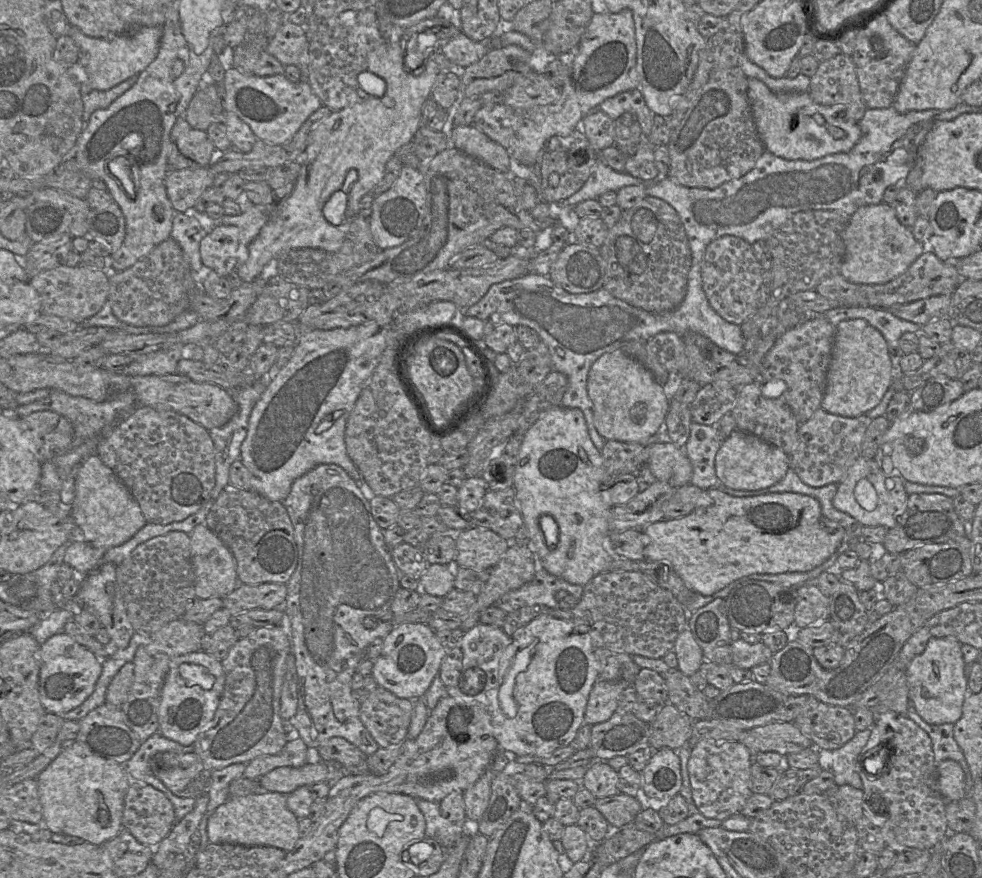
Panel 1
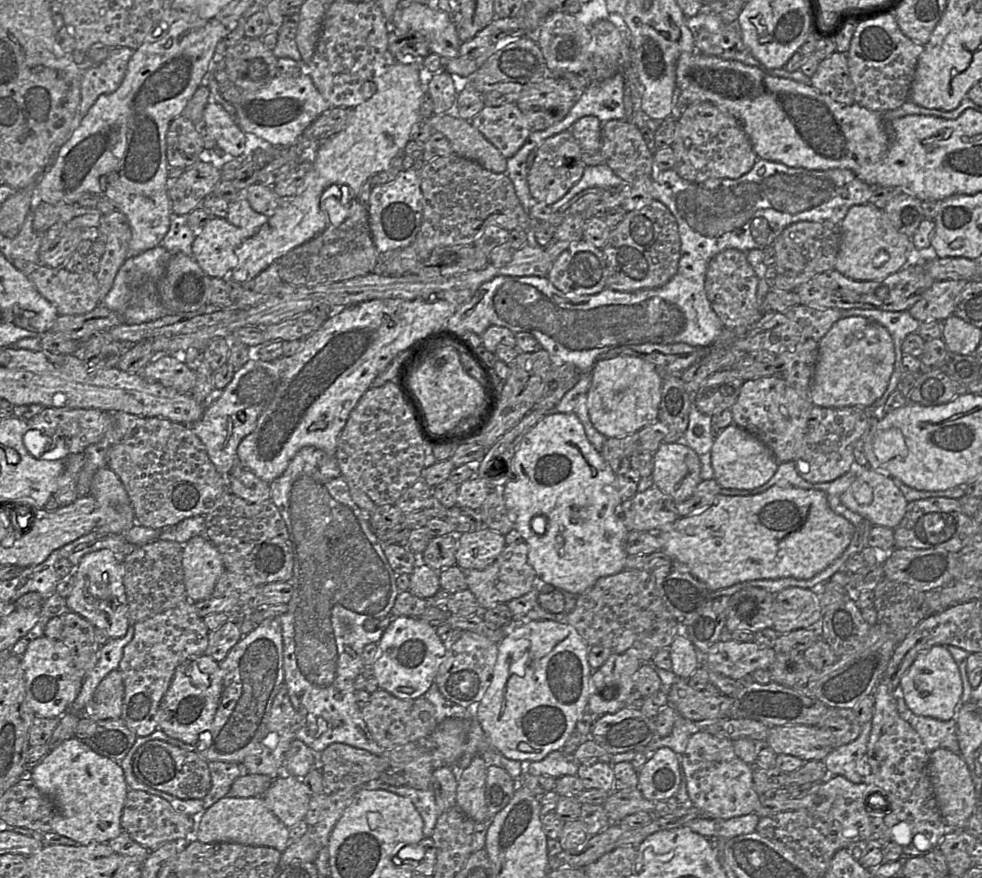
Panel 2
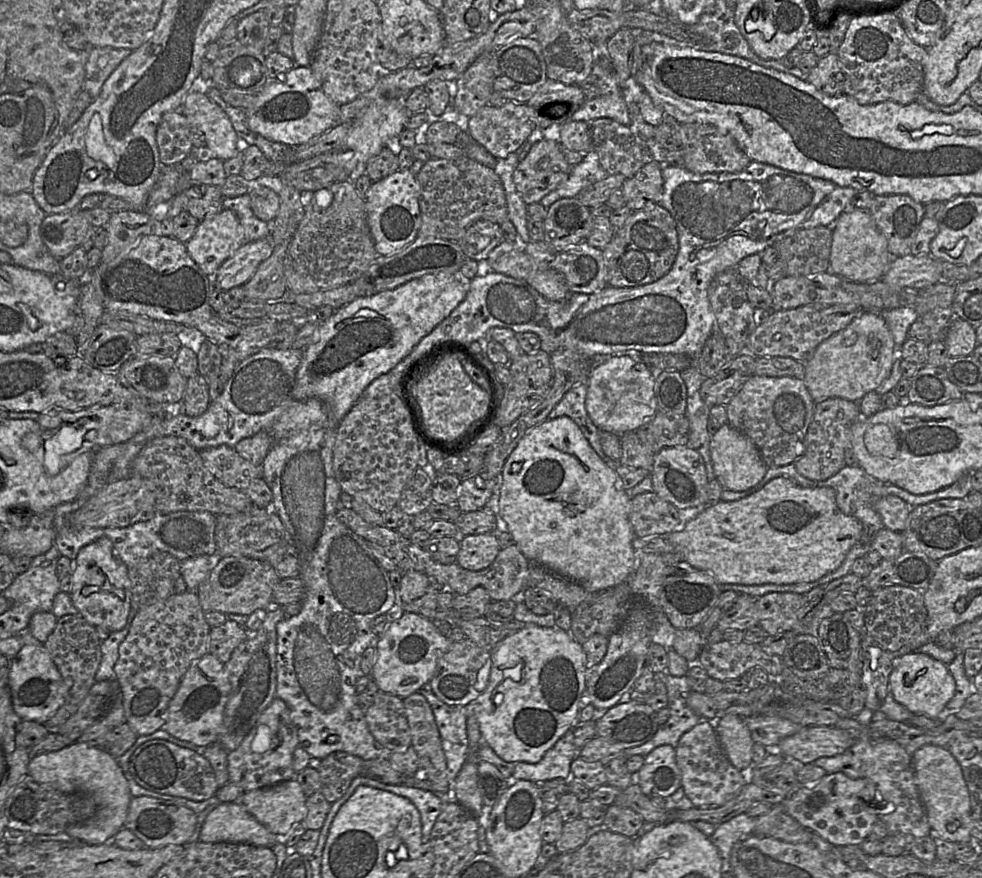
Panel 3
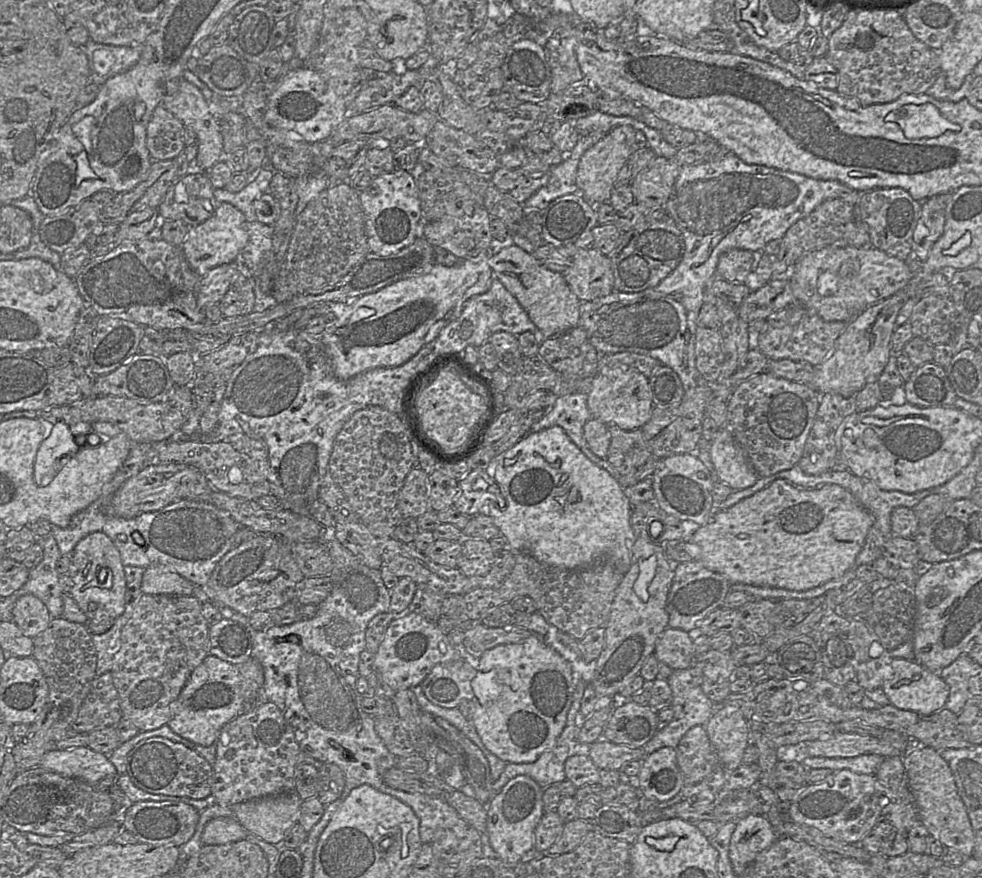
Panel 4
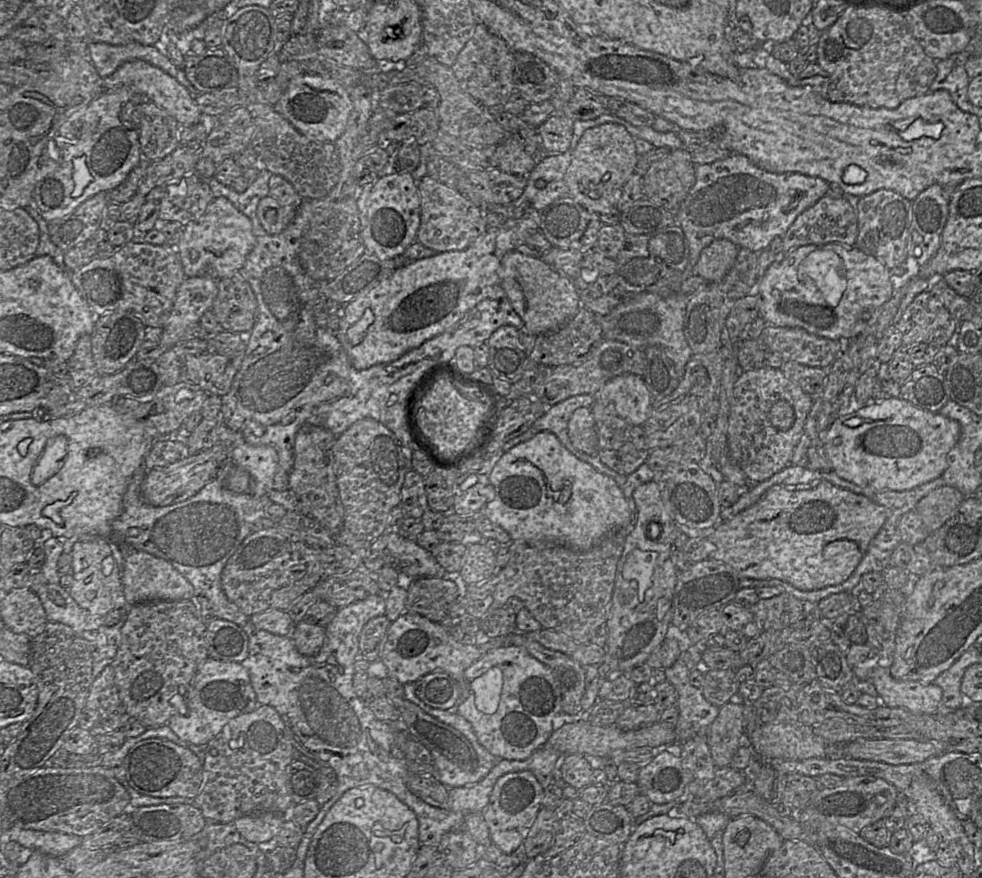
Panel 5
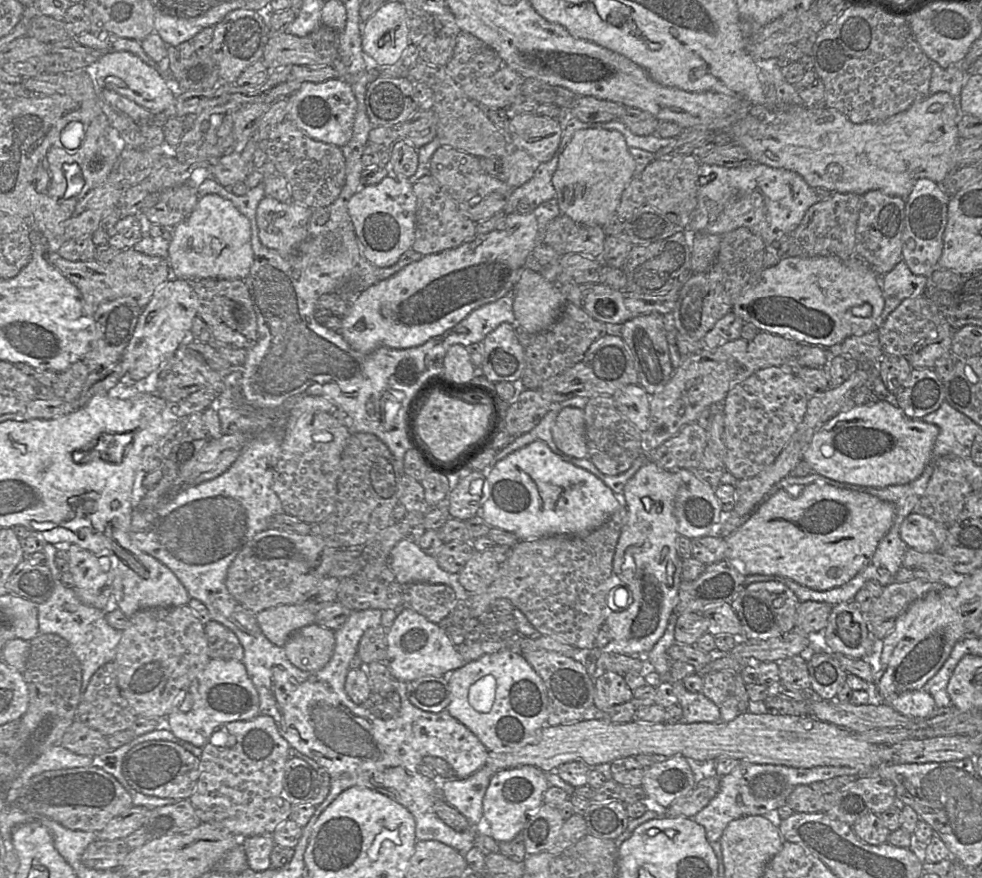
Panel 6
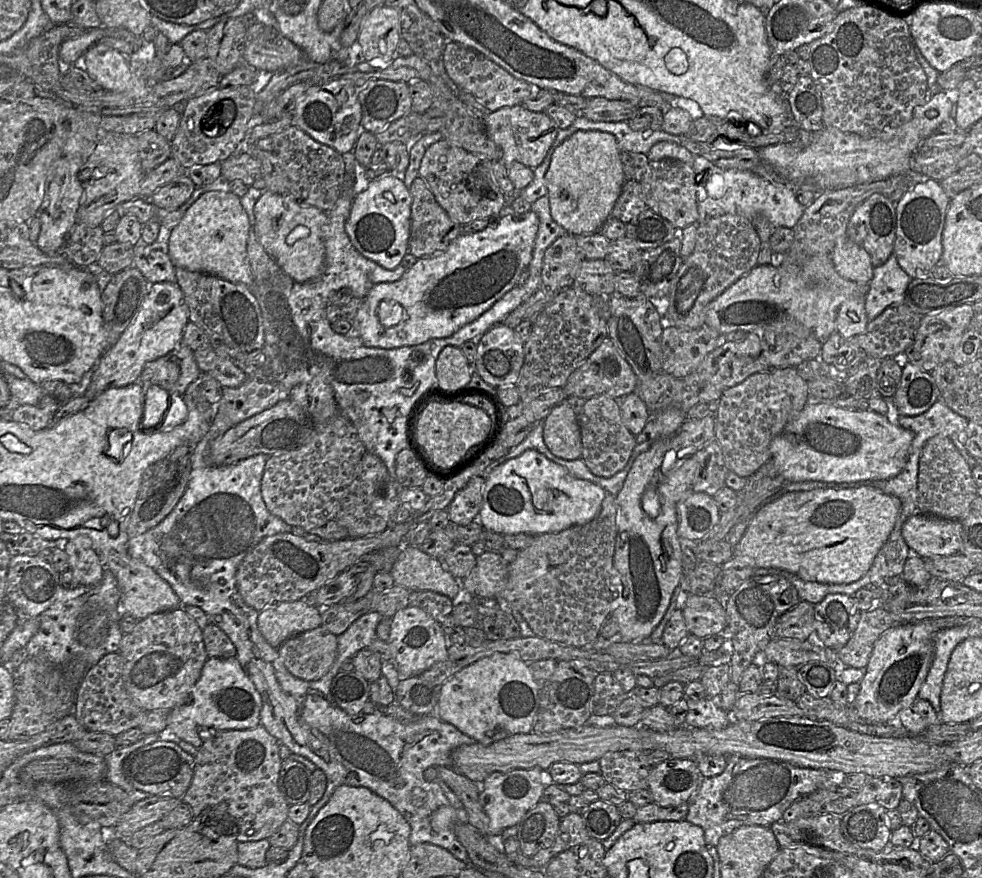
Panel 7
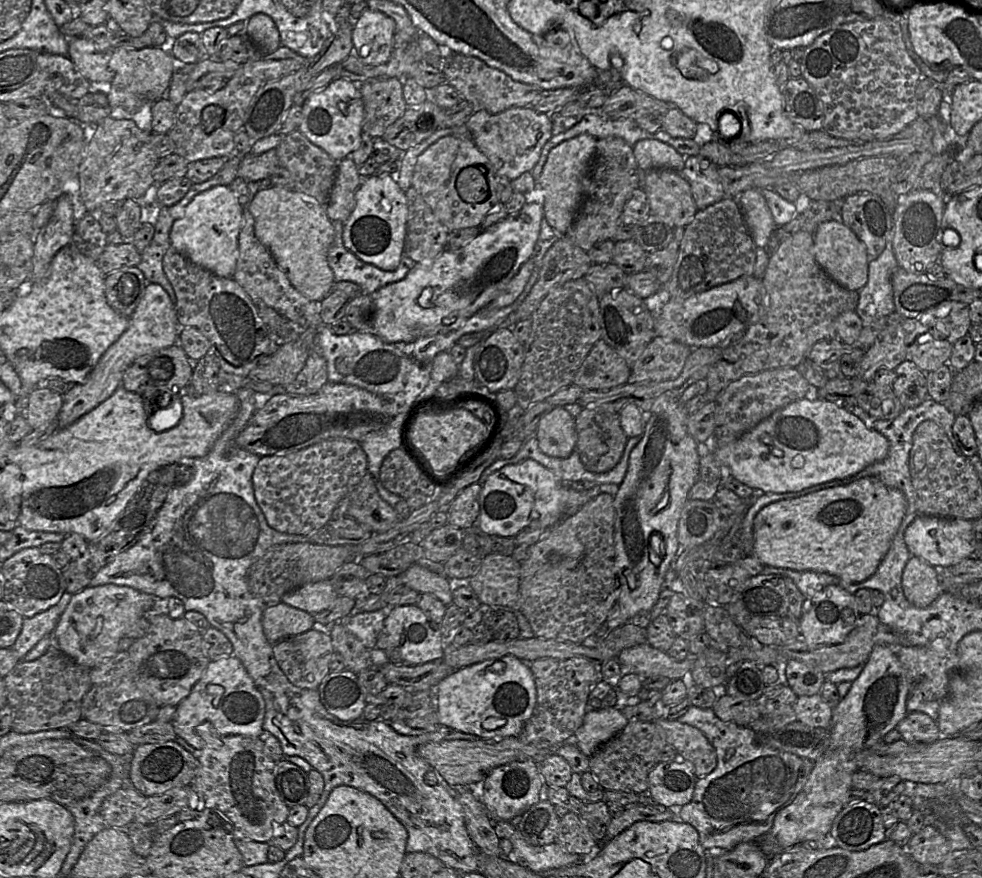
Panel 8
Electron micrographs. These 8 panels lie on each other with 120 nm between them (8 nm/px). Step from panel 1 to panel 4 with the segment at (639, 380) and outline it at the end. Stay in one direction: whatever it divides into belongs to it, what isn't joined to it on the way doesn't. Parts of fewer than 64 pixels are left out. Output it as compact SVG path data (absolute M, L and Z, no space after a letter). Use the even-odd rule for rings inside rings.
M630 366L600 368L594 375L588 393L587 406L592 417L607 425L617 425L623 430L640 429L651 418L654 404L649 379Z

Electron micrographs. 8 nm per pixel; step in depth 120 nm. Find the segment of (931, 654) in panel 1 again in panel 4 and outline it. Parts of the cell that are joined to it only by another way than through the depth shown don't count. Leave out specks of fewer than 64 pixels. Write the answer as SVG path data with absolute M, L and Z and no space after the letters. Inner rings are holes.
M892 658L892 677L882 684L882 689L890 704L902 709L929 716L944 708L949 696L949 686L938 673L912 660Z

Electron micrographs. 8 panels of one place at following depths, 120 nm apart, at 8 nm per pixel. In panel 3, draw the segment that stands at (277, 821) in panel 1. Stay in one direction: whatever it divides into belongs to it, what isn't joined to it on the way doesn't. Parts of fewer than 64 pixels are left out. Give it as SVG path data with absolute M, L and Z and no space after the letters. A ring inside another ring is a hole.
M220 803L205 819L199 841L230 842L272 848L280 840L239 803Z

